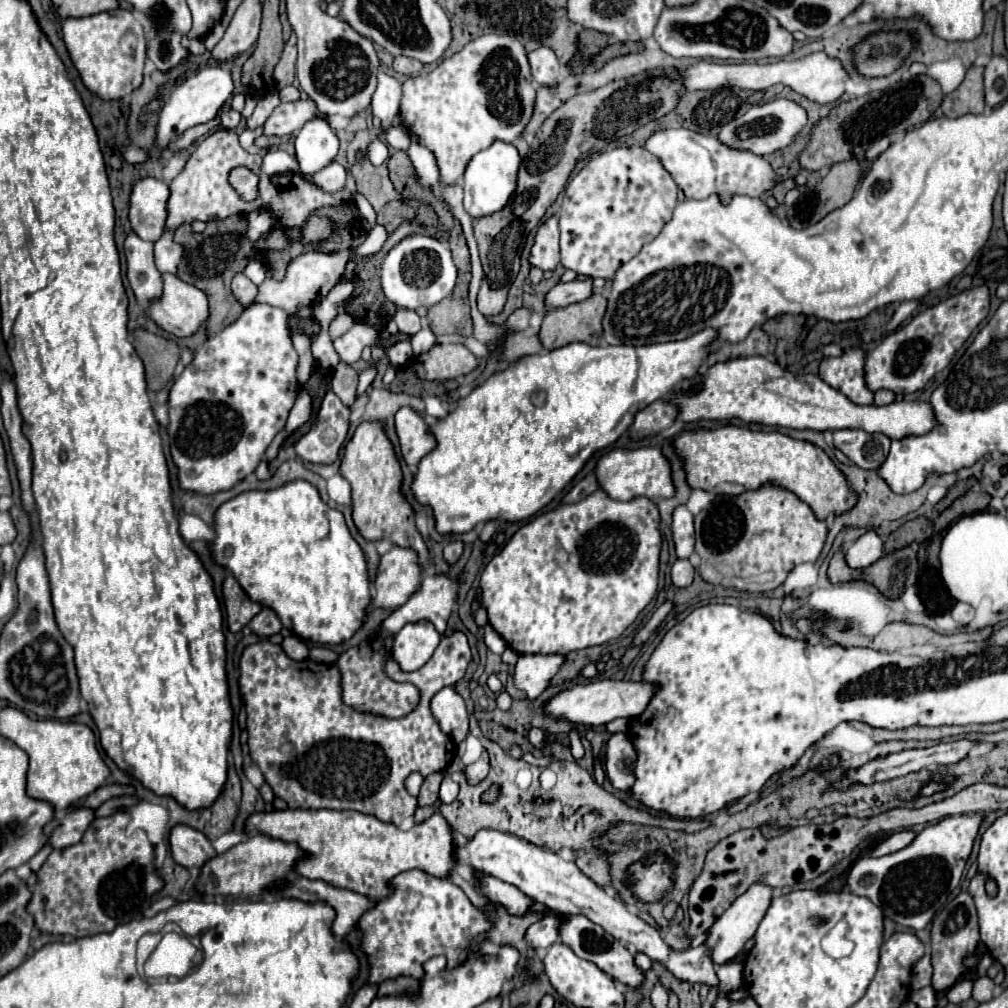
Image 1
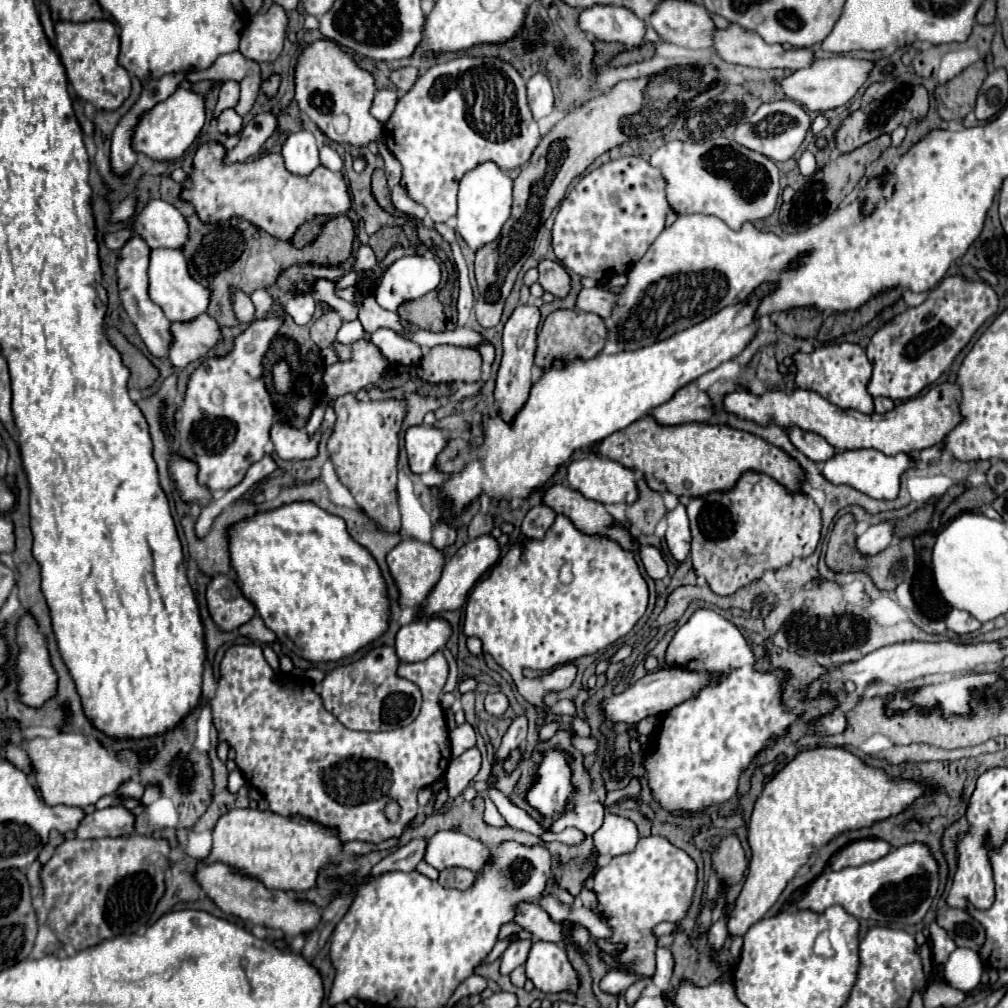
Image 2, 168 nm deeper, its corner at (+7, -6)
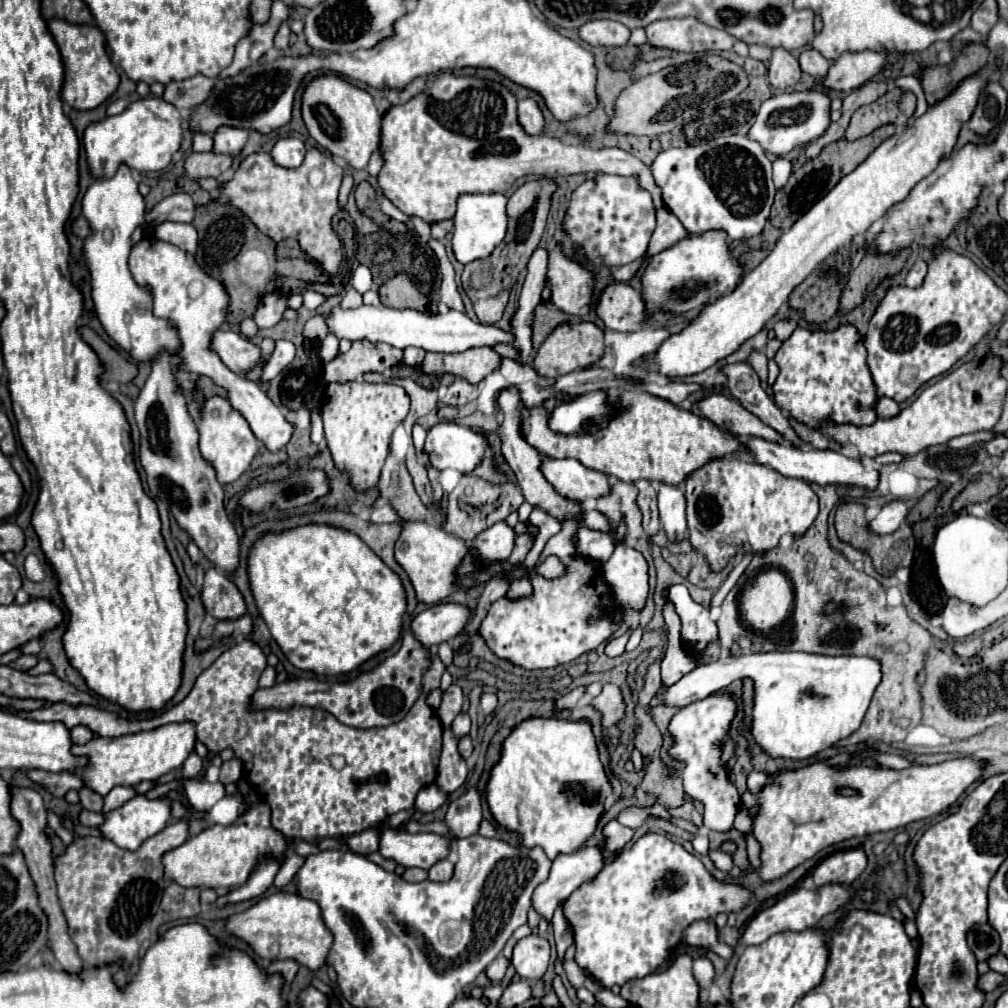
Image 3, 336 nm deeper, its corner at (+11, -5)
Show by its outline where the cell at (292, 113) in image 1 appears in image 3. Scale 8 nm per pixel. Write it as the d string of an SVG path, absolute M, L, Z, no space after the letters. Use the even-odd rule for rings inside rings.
M196 152L190 154L184 162L184 170L188 178L218 178L222 172L230 170L232 156L230 154L216 154L216 152Z

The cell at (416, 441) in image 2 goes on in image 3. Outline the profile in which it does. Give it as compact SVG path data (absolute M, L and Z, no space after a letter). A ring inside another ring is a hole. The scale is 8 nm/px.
M456 422L432 426L424 444L424 452L428 454L432 468L456 468L462 474L474 470L480 464L486 448L488 442L484 434L472 432L470 428Z

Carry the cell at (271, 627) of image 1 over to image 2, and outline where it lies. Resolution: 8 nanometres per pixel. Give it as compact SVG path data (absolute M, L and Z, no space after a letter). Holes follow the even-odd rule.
M254 615L248 623L244 623L240 629L238 629L244 637L252 639L252 641L262 641L262 643L272 643L276 641L276 635L264 625L264 621L260 619L260 615Z

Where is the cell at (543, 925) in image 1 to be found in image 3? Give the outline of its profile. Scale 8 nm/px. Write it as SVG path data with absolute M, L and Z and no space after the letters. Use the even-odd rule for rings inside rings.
M500 954L500 956L486 968L486 974L488 974L488 978L490 978L492 982L500 982L500 980L504 978L508 966L510 966L510 960L508 960L504 954Z

